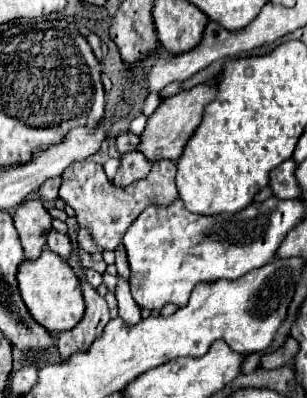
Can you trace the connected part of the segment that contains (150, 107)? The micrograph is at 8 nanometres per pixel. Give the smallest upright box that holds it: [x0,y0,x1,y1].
[143,93,162,117]

